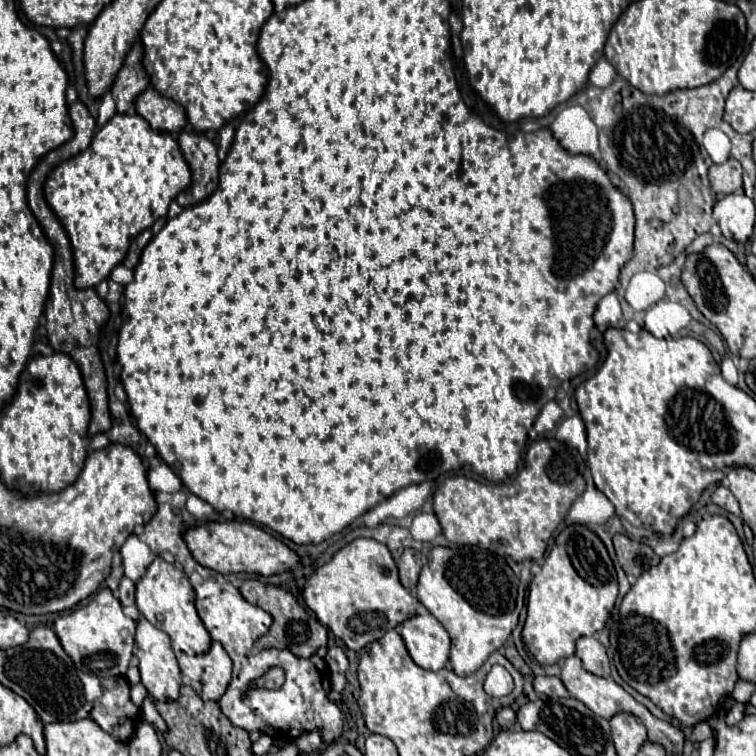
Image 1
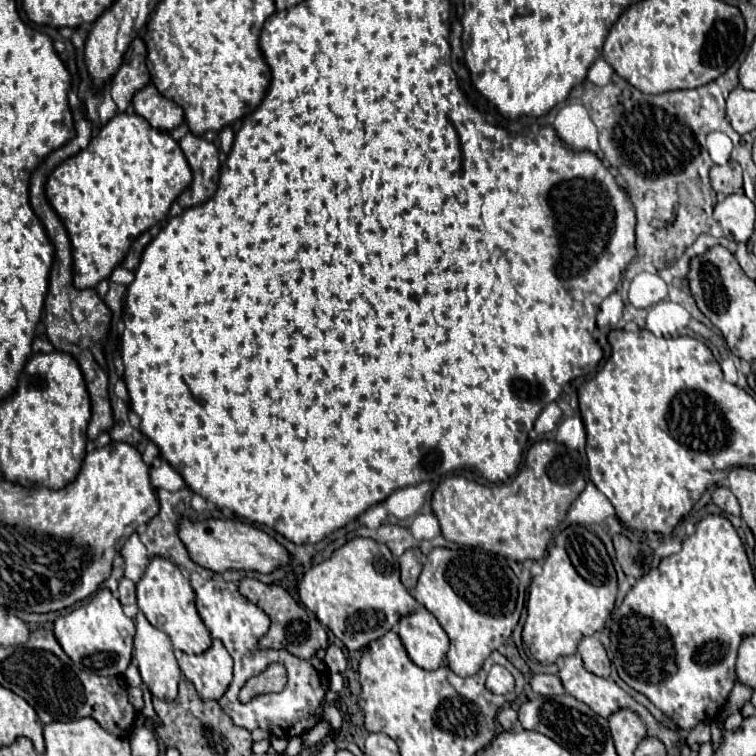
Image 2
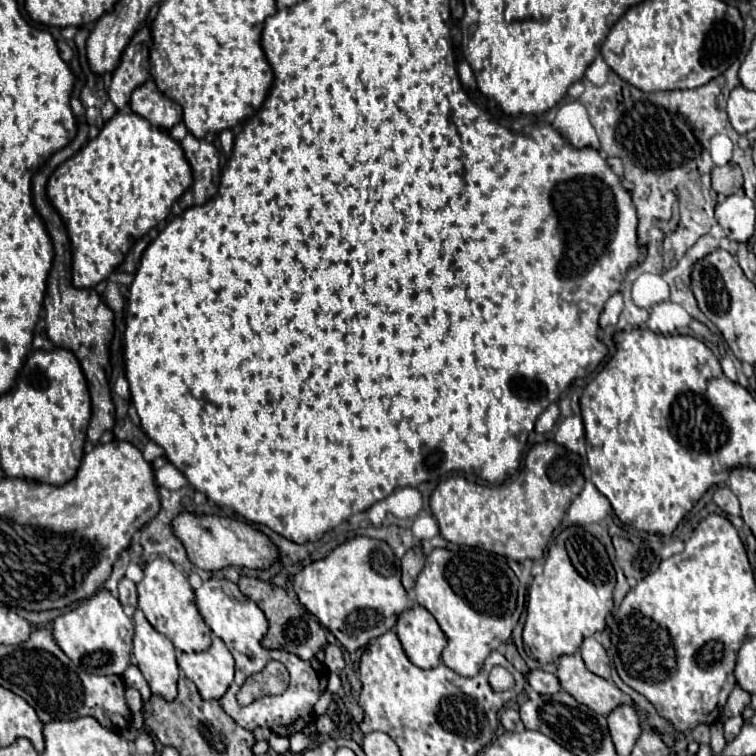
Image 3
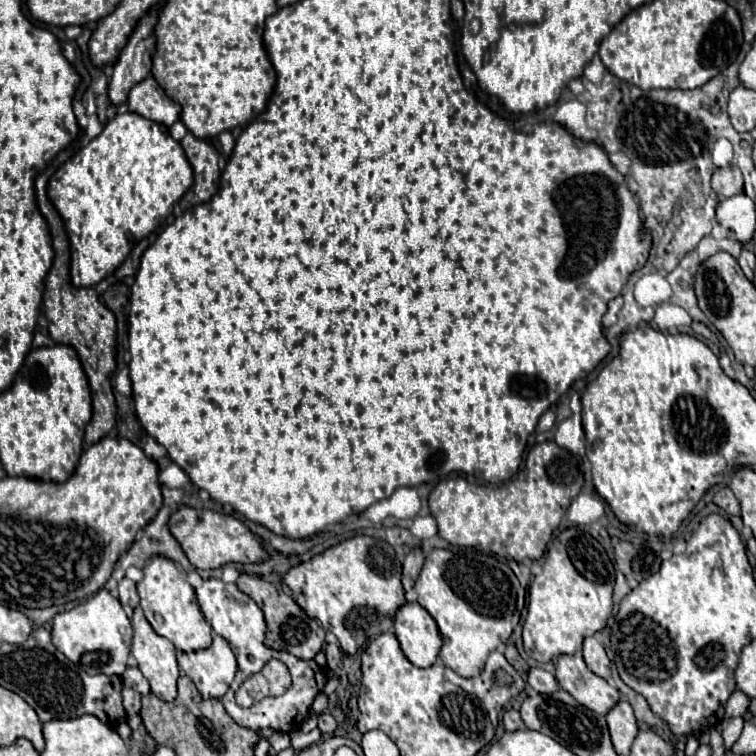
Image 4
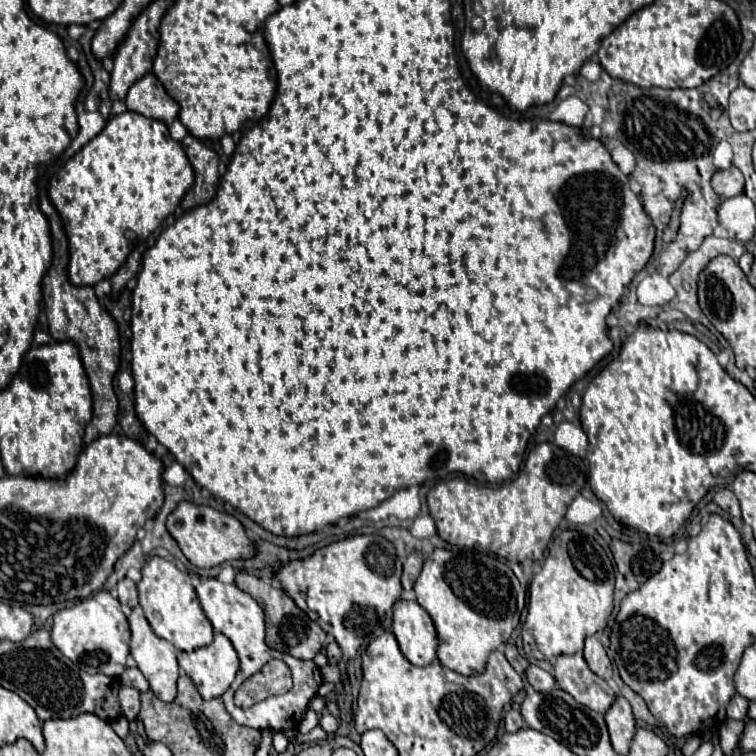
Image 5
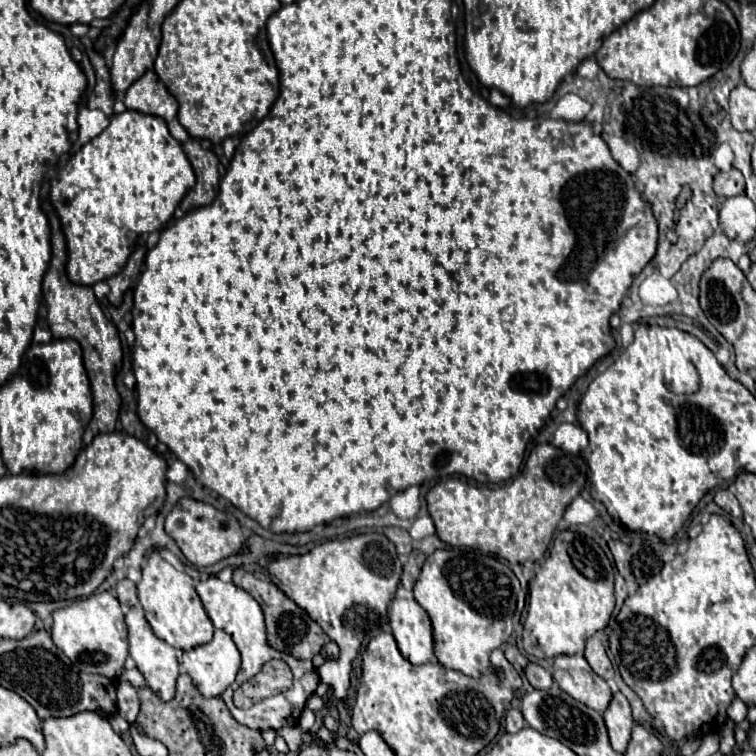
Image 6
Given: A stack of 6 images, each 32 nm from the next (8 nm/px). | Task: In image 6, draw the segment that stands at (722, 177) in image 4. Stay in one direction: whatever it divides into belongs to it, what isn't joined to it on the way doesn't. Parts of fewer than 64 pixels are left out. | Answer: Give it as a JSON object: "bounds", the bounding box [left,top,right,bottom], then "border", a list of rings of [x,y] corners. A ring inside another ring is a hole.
{"bounds":[714,168,744,198],"border":[[[730,168],[728,172],[718,172],[714,176],[714,192],[718,196],[724,196],[724,198],[744,194],[744,176],[742,176],[742,172],[736,170],[736,168]]]}

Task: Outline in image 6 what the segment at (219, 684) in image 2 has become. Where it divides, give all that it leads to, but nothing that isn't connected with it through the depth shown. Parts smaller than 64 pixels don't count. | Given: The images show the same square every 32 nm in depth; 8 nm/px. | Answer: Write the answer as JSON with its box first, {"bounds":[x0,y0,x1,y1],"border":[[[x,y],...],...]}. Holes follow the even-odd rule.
{"bounds":[182,630,240,698],"border":[[[216,630],[212,642],[182,654],[182,666],[204,698],[220,696],[236,678],[240,654],[226,632]]]}

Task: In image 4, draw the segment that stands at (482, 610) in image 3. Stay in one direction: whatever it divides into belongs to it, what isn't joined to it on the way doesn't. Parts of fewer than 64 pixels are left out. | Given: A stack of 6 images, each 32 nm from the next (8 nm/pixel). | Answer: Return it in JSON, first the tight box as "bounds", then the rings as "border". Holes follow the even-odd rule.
{"bounds":[414,548,518,676],"border":[[[474,548],[432,550],[414,584],[418,604],[438,622],[444,638],[440,660],[460,676],[478,676],[492,650],[504,644],[514,630],[518,578],[506,562]]]}

